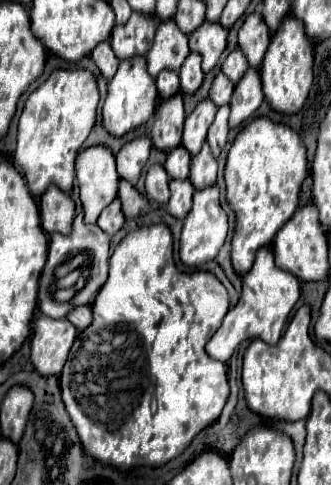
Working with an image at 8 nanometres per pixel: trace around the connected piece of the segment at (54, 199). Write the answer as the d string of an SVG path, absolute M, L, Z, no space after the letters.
M49 185L39 201L41 227L45 233L71 233L71 223L75 217L75 203L69 193L61 191L57 185Z

